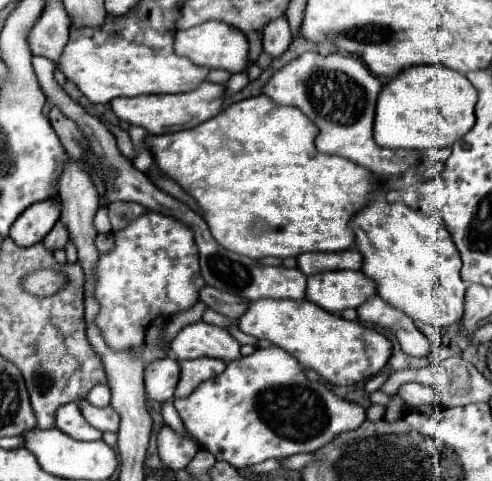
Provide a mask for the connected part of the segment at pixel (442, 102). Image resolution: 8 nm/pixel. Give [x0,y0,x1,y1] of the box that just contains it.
[374,65,476,149]

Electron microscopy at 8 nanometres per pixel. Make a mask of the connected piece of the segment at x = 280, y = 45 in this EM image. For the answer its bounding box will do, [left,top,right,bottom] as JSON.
[264,17,292,59]

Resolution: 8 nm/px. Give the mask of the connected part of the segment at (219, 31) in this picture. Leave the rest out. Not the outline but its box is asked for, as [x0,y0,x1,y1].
[174,21,248,73]

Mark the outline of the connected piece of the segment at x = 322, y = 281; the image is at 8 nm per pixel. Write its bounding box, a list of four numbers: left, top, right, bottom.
[306,271,374,315]

